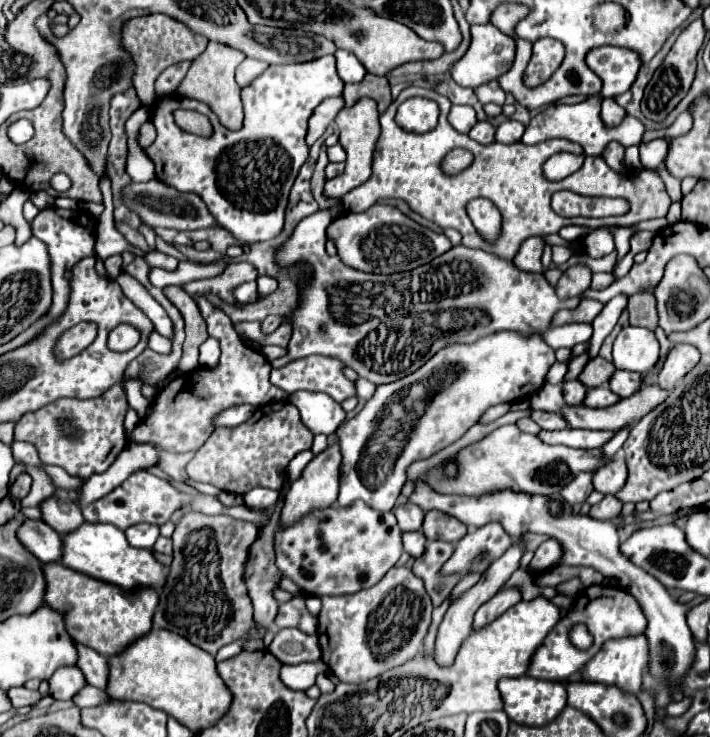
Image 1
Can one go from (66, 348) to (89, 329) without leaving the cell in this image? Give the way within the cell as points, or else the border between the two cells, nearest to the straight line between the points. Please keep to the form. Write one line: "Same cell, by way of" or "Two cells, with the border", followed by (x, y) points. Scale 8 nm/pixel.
Same cell, by way of (66, 346), (81, 338)

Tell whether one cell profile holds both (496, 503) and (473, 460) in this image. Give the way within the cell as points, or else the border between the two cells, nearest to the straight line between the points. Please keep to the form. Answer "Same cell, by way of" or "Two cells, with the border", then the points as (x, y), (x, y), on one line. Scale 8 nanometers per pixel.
Two cells, with the border (424, 483), (435, 489), (435, 492), (446, 493), (446, 495), (479, 497), (503, 490), (528, 495), (550, 495)

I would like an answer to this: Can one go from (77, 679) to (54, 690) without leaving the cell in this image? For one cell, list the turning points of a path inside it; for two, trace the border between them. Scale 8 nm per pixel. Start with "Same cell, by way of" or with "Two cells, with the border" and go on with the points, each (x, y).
Same cell, by way of (77, 680)

